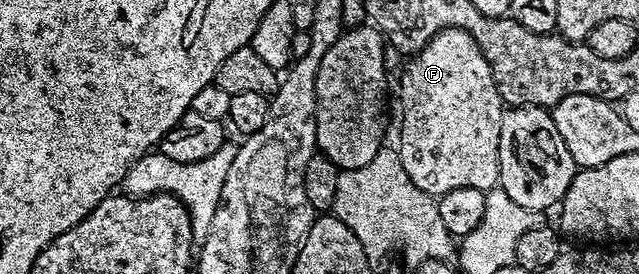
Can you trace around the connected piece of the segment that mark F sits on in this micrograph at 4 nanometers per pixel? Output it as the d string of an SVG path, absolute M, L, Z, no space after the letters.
M442 28L430 38L425 45L408 57L405 69L401 72L401 148L399 155L403 162L403 170L407 170L407 178L419 186L428 196L440 198L451 190L459 190L459 186L471 186L475 190L489 192L490 189L498 187L501 175L499 174L499 126L505 113L503 101L499 90L495 86L495 78L491 74L491 66L487 58L483 58L483 50L475 42L475 38L469 32L461 28Z

